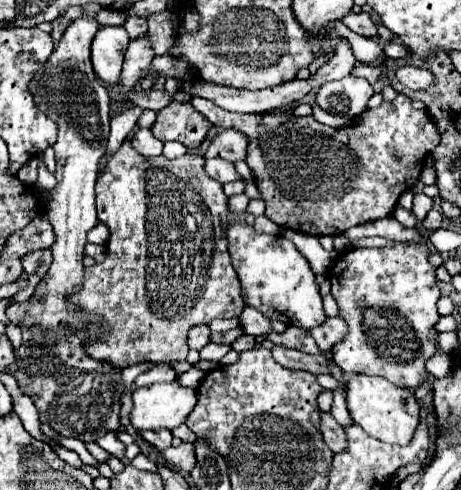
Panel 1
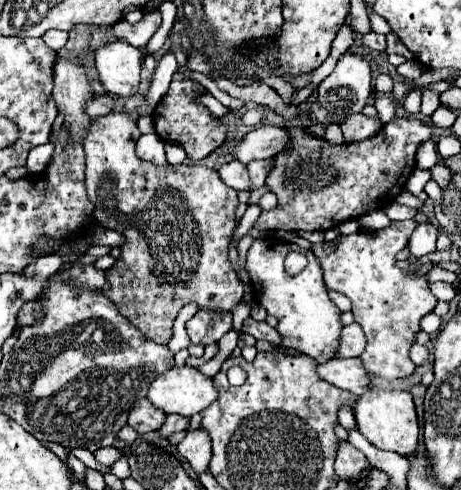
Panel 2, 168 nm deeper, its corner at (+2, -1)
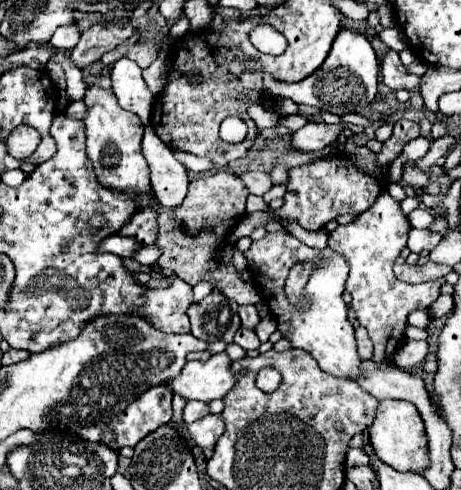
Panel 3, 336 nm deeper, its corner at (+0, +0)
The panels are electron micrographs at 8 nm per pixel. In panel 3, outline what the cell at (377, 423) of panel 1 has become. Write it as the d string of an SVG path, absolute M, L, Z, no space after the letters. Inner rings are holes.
M382 401L378 405L378 413L374 423L368 427L370 431L370 445L374 447L374 453L380 461L390 465L396 471L402 473L422 473L428 465L428 439L424 431L424 423L420 413L414 409L414 405L406 401Z

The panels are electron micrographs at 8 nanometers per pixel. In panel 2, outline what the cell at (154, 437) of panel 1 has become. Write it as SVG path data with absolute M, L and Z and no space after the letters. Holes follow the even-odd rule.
M172 414L172 416L166 418L166 422L156 432L160 434L160 438L170 438L172 434L182 432L186 426L188 426L188 420L186 418L176 418L176 414Z

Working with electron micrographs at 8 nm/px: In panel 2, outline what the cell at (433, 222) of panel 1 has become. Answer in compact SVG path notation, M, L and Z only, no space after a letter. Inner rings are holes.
M432 222L420 224L420 226L414 230L414 234L410 236L408 248L410 248L412 256L422 258L422 256L434 252L434 250L436 250L436 238L438 238L438 228L436 228L436 224L432 224Z

